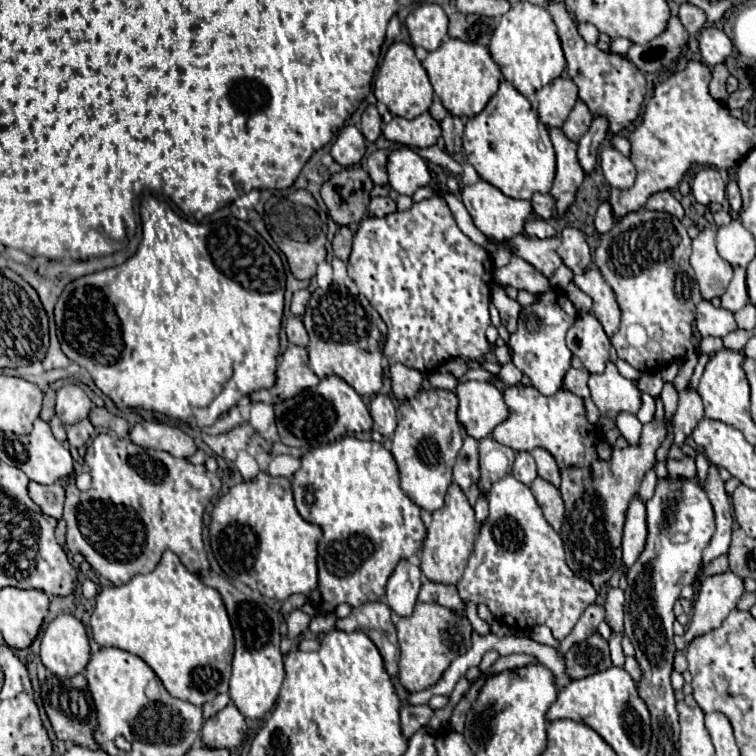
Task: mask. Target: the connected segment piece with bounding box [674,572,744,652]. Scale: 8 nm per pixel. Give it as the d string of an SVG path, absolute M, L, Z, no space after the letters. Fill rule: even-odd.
M724 572L724 574L708 576L700 584L698 596L694 600L690 626L682 636L674 638L676 648L684 652L696 636L716 630L722 624L722 620L736 608L742 594L744 594L742 578L738 578L736 574Z

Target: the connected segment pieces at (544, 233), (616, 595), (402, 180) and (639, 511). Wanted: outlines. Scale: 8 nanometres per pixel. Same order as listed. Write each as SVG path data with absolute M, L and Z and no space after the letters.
M534 218L534 220L528 220L524 224L524 234L530 238L550 238L556 234L556 230L546 220Z
M620 588L608 590L604 610L606 622L612 628L612 632L624 632L624 592Z
M406 146L390 154L392 156L388 156L388 178L390 178L390 186L398 194L412 196L418 188L428 186L430 172L426 160L422 160L416 152L412 152Z
M636 496L632 498L626 514L622 550L624 550L624 566L630 568L636 562L636 556L644 550L644 540L648 536L648 528L644 524L644 502Z

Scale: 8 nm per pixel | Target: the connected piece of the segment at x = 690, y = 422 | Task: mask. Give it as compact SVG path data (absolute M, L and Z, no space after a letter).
M688 388L680 392L678 412L674 416L674 444L678 448L684 446L686 438L692 434L692 428L696 428L696 424L702 418L704 418L704 408L700 396Z

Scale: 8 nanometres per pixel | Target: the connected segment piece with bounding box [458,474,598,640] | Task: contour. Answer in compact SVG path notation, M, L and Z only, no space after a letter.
M508 474L492 486L488 502L490 516L480 528L464 576L458 582L460 598L486 604L494 618L512 630L546 624L556 640L564 640L582 612L596 602L594 586L576 578L566 566L564 544L544 520L526 484Z

